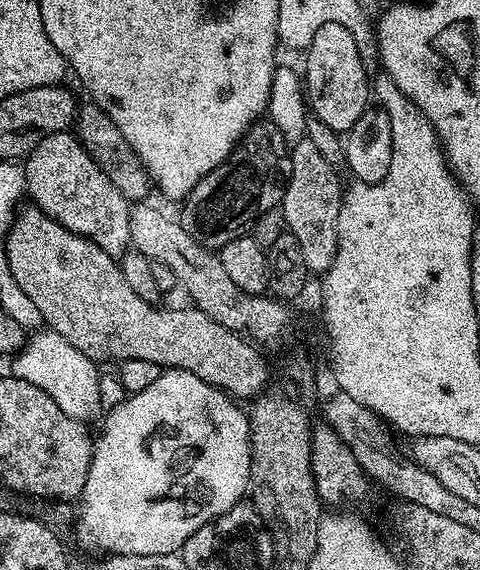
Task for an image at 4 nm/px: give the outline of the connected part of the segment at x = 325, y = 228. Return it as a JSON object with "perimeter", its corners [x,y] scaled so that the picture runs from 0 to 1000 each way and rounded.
{"perimeter":[[[629,242],[606,253],[604,311],[600,328],[592,335],[592,396],[621,423],[629,437],[629,458],[638,458],[644,477],[673,479],[688,472],[700,449],[704,430],[704,374],[713,347],[713,326],[702,295],[671,275],[671,268],[654,254],[654,247]]]}

